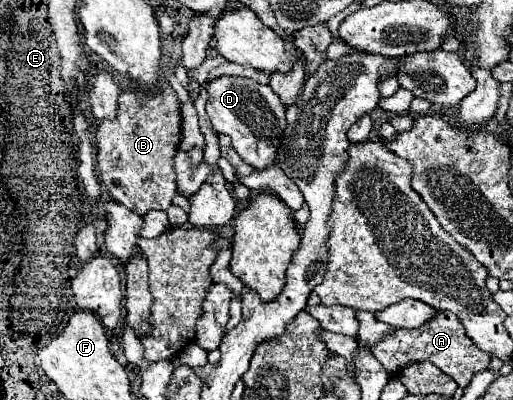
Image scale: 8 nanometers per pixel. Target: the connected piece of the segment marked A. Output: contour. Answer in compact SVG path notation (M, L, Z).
M437 311L425 325L415 329L395 329L381 337L377 345L371 347L371 353L375 359L381 361L385 371L389 375L397 375L399 369L405 365L417 361L431 361L435 367L439 367L443 373L453 377L457 383L469 383L471 377L483 369L489 367L491 357L481 351L471 339L467 339L467 333L463 331L463 325L451 311Z

